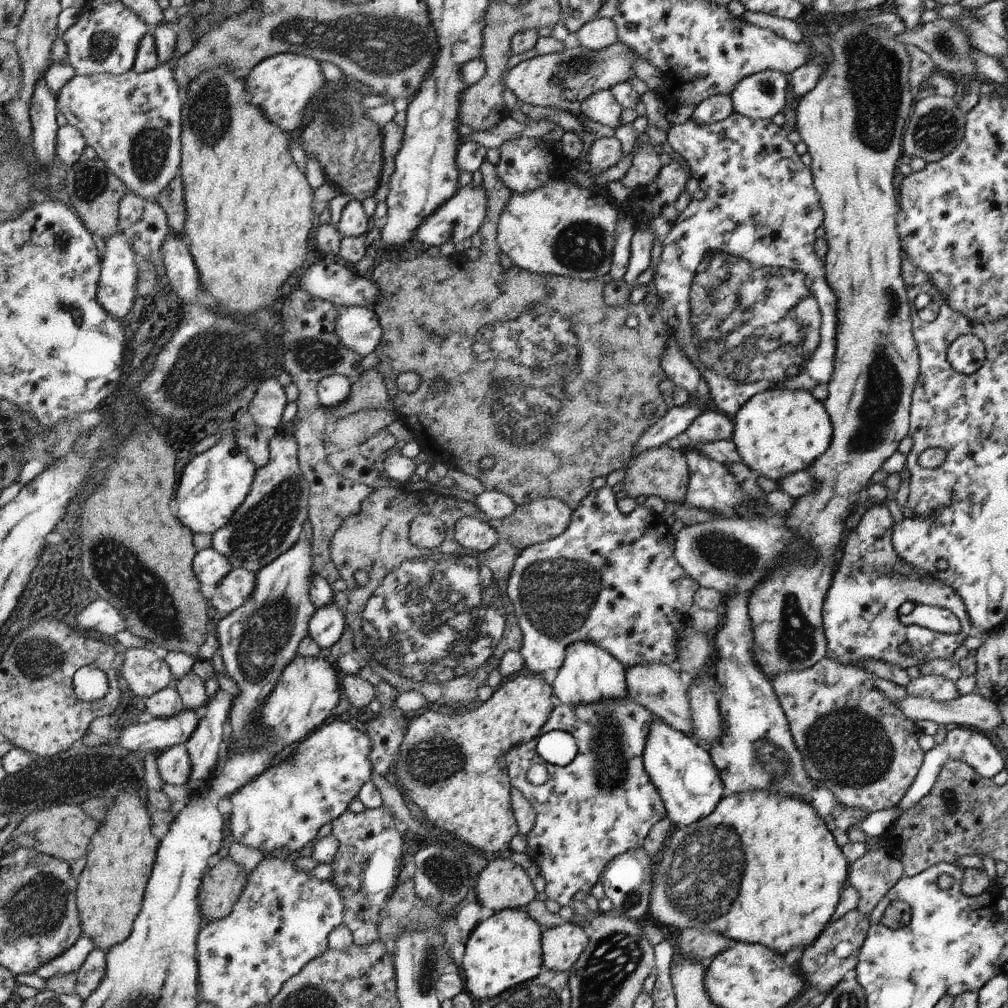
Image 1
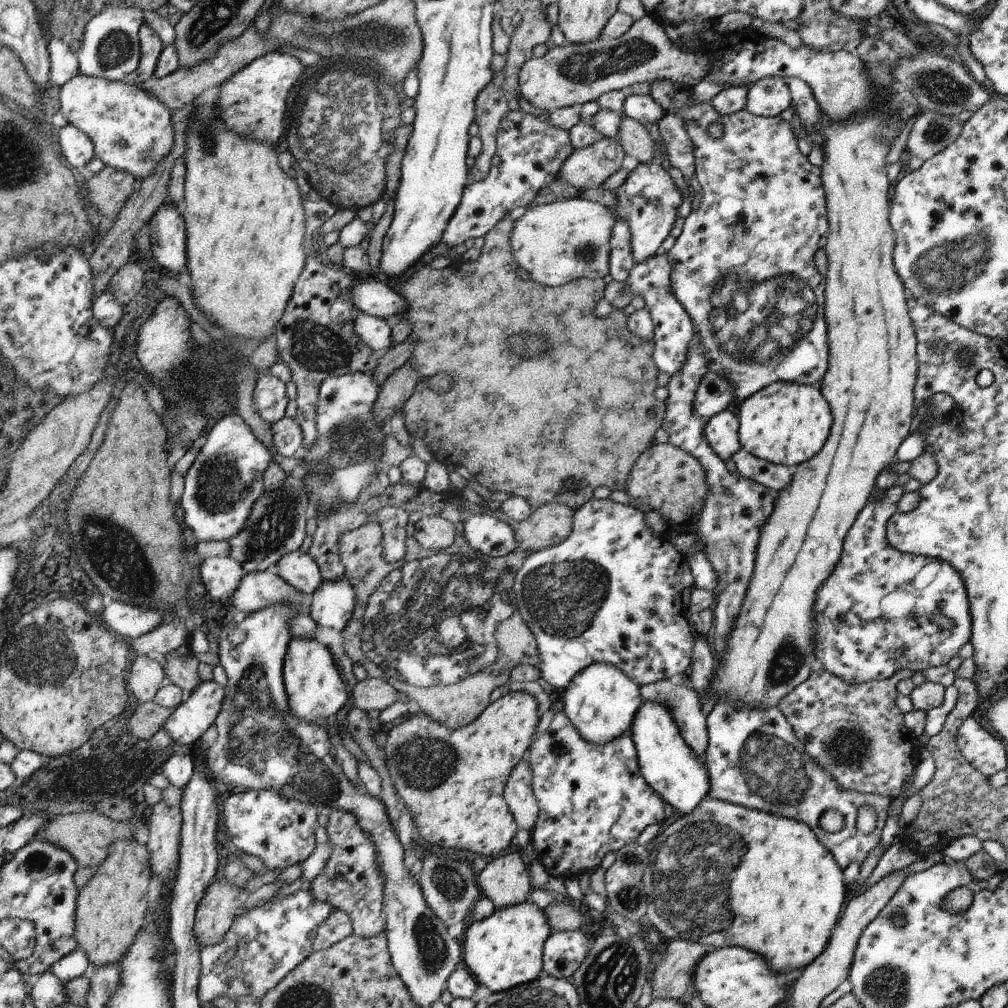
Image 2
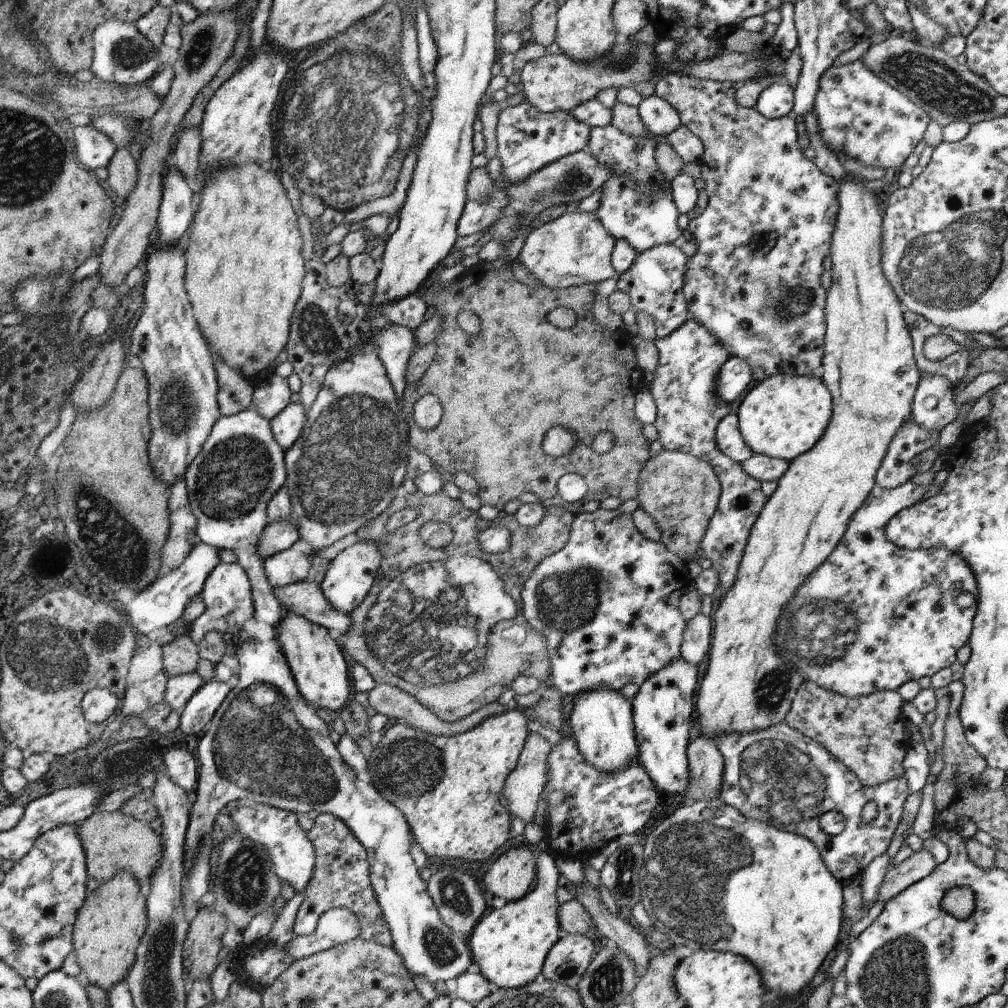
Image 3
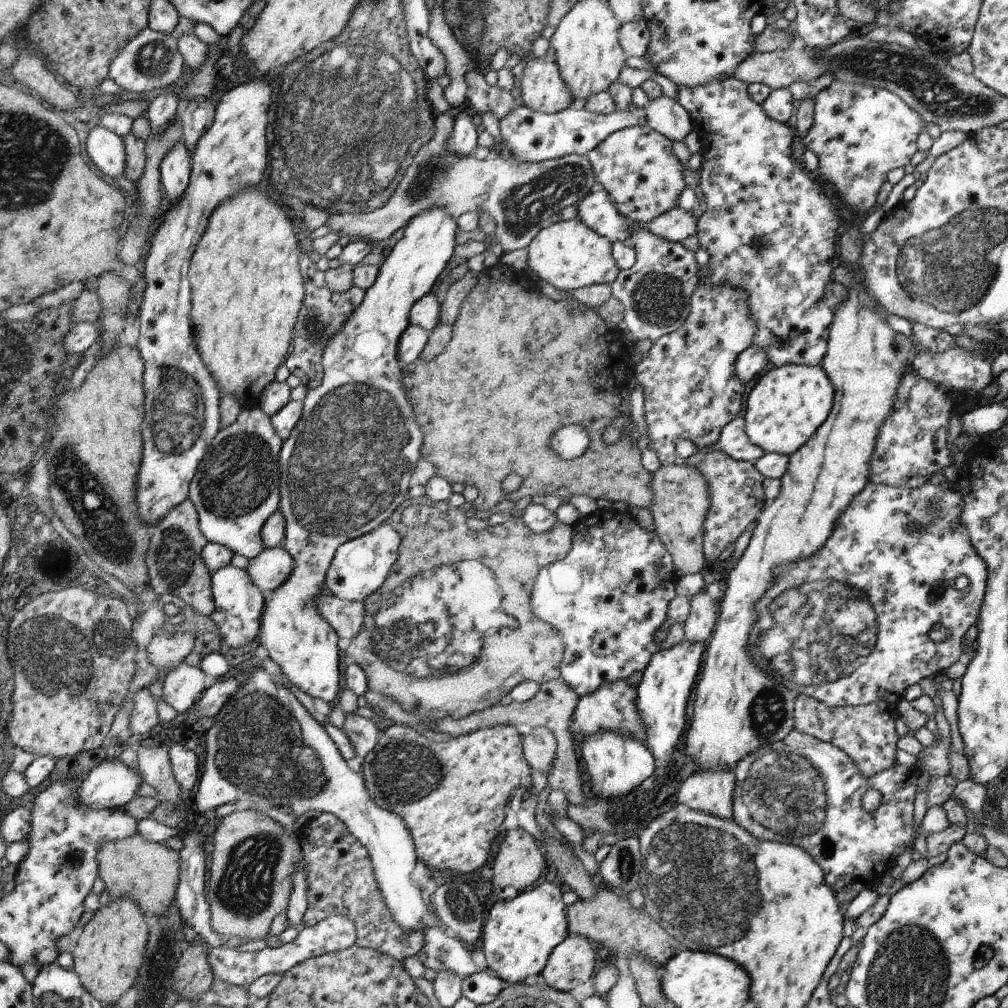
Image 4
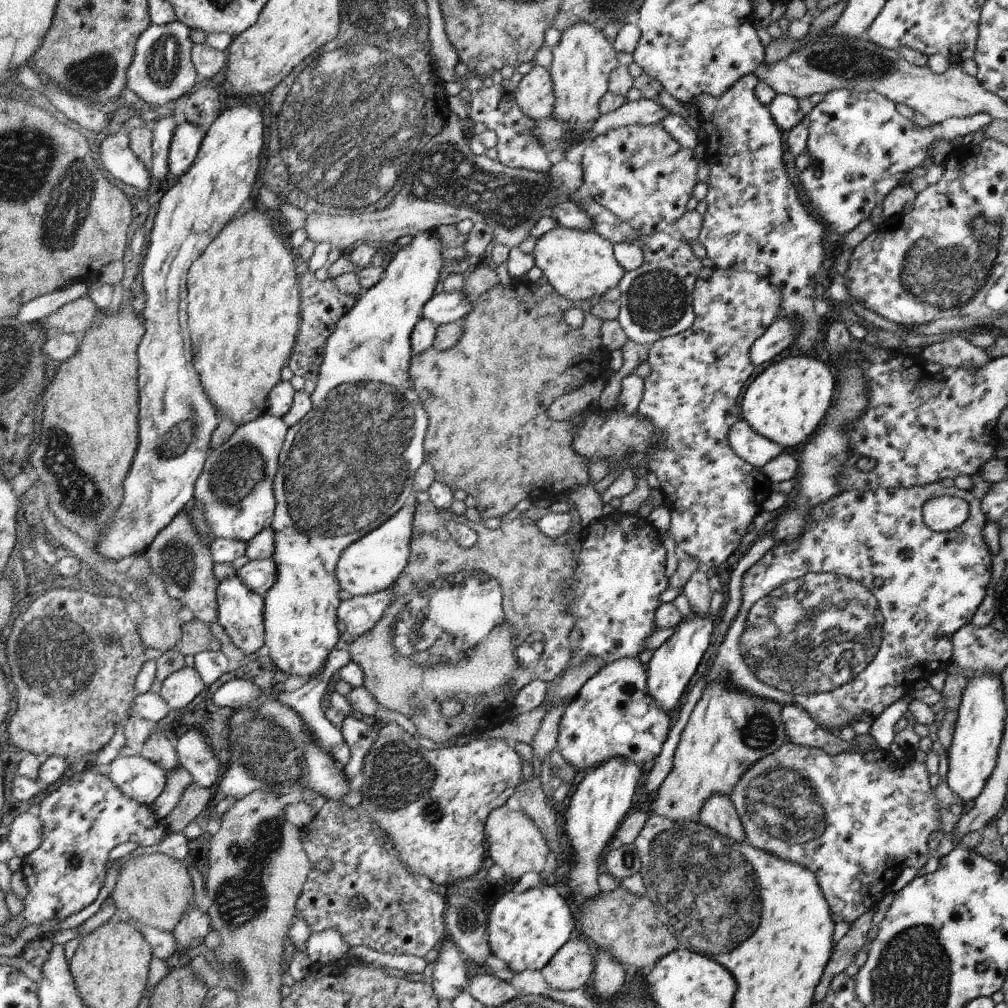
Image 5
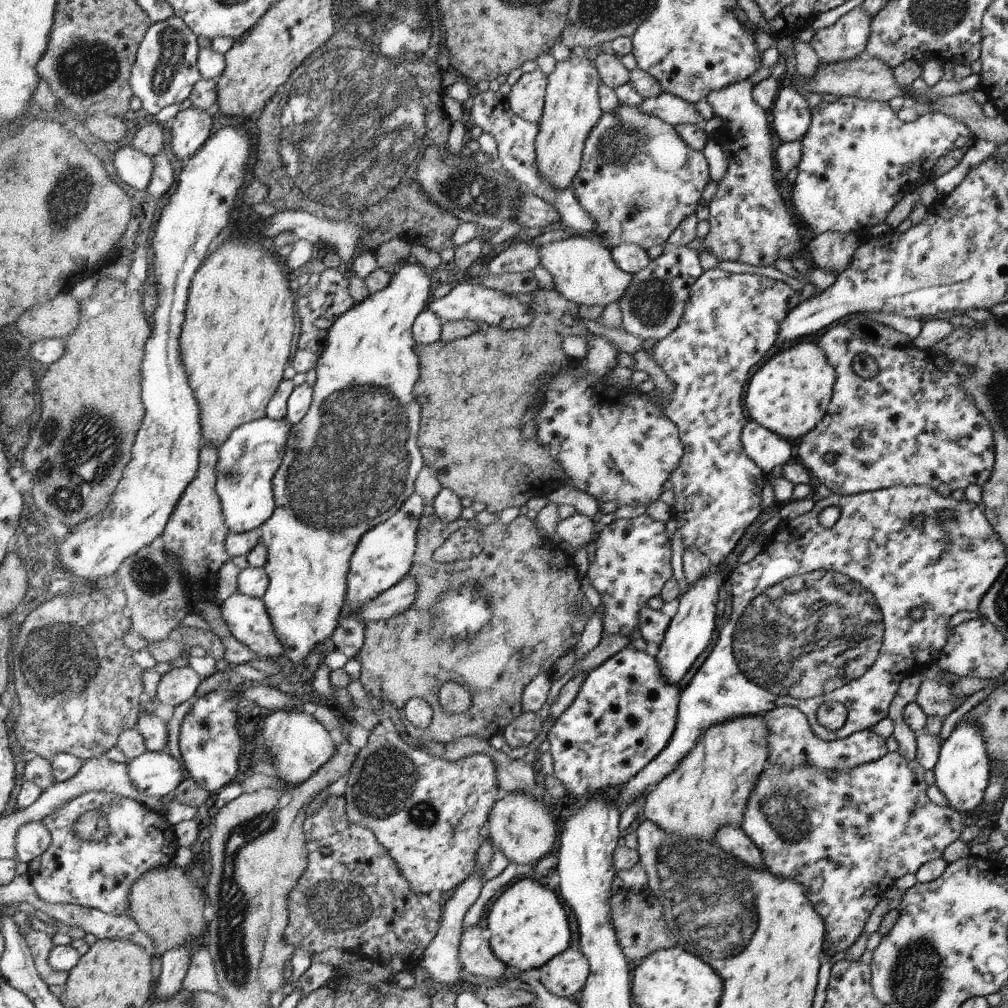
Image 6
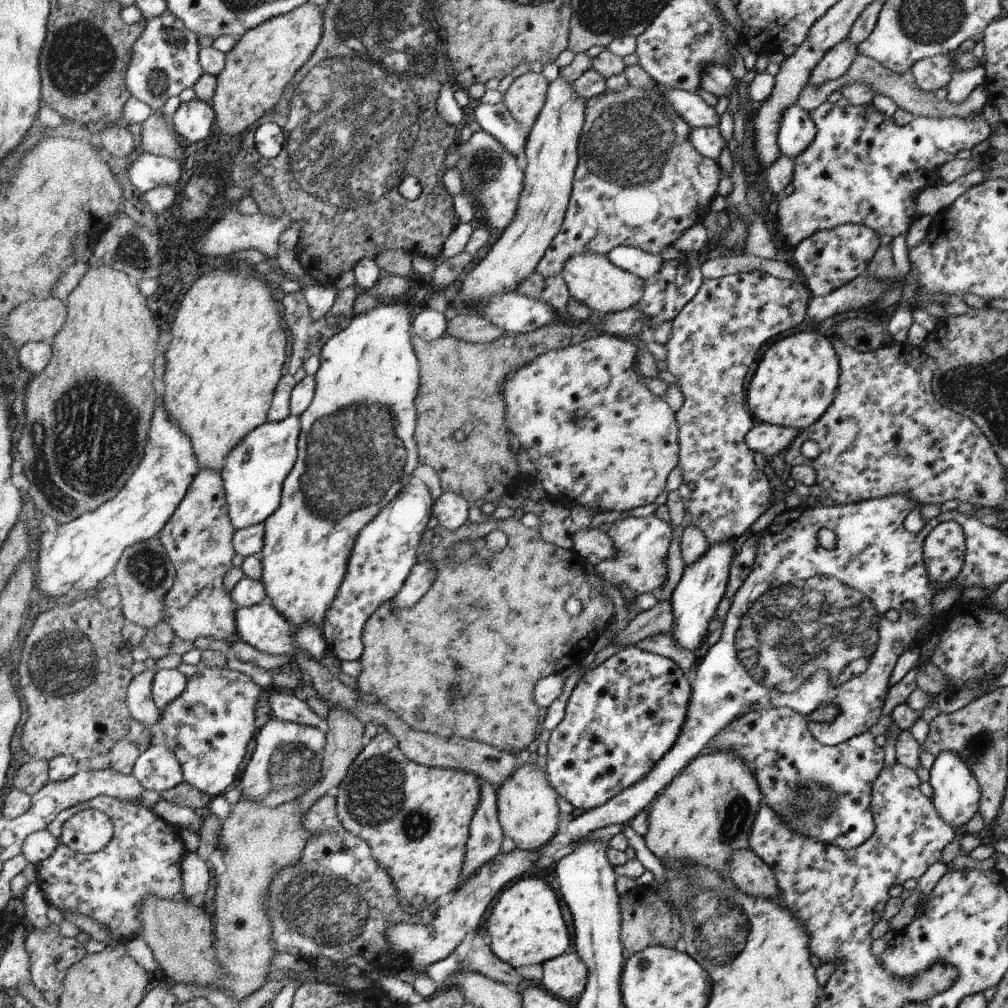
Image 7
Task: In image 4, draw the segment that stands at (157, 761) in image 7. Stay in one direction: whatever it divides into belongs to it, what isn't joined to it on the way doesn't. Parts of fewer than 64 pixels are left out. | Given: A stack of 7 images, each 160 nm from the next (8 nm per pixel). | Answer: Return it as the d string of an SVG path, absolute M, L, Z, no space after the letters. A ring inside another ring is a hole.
M120 759L104 760L84 780L78 798L89 807L97 809L122 809L134 799L142 782L143 778L139 771L129 768Z

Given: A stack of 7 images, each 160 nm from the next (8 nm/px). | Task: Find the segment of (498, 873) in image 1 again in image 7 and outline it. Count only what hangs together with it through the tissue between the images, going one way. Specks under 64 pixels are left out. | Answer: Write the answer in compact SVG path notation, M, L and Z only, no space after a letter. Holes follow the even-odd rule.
M524 763L516 767L497 790L497 817L504 837L514 840L519 849L535 851L550 844L557 833L560 812L558 812L558 794L542 768L536 763Z

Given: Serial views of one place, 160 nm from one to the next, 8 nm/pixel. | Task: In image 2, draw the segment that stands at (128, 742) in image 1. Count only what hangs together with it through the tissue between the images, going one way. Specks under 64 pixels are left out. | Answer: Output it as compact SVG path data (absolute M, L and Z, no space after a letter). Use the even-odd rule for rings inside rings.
M202 681L190 692L188 700L176 707L166 719L163 728L168 730L174 742L197 744L221 709L225 688L216 681Z

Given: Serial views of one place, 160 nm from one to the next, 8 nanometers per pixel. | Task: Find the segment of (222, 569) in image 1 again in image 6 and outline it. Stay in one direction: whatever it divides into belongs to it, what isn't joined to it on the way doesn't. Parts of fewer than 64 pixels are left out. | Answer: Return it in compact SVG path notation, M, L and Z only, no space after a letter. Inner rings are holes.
M235 592L220 609L234 638L248 645L259 659L276 660L284 654L284 645L275 635L270 615L262 599Z

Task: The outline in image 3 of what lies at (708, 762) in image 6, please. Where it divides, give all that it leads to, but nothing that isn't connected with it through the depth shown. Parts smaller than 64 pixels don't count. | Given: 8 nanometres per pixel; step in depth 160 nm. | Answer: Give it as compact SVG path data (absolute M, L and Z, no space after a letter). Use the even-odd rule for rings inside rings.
M853 176L848 181L841 181L843 188L839 192L838 224L830 256L833 262L832 285L828 290L825 309L828 328L825 332L824 364L819 375L826 382L832 396L836 396L836 420L828 424L824 440L820 440L816 448L792 459L786 474L777 480L776 490L768 497L758 522L752 527L735 583L725 592L714 610L712 642L696 699L701 736L713 742L715 737L721 735L742 735L774 727L784 722L791 712L795 695L805 680L800 671L784 661L772 644L772 634L776 630L780 610L787 606L785 604L790 599L793 600L795 592L807 576L833 553L834 547L844 536L850 518L863 506L875 487L878 470L896 431L910 418L912 398L918 386L918 368L912 356L912 337L903 316L904 308L883 273L883 224L878 202L874 198L876 191L863 187L859 180Z

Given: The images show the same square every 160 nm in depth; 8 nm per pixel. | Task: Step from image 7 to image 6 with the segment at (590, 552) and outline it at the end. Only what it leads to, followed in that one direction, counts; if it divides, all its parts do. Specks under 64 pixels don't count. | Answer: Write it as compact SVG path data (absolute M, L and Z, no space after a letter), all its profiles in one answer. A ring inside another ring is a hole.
M576 513L566 520L560 520L556 526L556 532L560 540L568 542L572 548L592 547L592 540L596 541L599 534L594 525L592 518Z

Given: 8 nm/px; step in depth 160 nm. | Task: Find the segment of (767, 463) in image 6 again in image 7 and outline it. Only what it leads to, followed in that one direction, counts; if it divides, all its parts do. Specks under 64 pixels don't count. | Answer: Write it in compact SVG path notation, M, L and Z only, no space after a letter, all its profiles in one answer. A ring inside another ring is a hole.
M758 423L756 428L751 428L747 432L746 441L753 449L769 458L788 449L802 431L794 427Z

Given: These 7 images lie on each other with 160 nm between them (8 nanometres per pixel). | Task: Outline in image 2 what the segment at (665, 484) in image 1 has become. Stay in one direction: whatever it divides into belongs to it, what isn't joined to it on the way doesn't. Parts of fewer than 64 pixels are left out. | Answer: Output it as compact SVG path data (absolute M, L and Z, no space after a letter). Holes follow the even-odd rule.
M656 442L640 455L626 480L627 494L661 514L666 522L699 522L709 486L704 467L689 452L670 443Z

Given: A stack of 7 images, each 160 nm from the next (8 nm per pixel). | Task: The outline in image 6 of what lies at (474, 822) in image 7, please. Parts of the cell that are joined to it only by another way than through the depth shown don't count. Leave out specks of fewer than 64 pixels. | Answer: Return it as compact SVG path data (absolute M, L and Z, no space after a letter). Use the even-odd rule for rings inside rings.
M484 842L484 844L480 846L480 850L478 854L476 854L475 871L472 872L471 876L468 876L468 879L464 880L464 883L460 884L454 892L447 895L448 902L444 904L442 931L432 940L430 947L424 952L420 966L427 970L434 981L442 984L442 987L450 987L460 980L463 980L460 974L460 972L464 970L460 963L463 921L469 908L478 900L481 890L485 885L485 881L482 882L482 870L490 864L494 851L493 846L489 842Z

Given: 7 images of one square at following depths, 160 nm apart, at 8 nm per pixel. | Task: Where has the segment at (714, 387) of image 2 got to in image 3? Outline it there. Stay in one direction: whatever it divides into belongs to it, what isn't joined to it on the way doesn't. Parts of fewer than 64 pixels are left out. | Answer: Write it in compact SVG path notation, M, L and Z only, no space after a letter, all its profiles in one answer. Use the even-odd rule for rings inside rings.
M732 356L721 368L717 378L717 393L727 402L738 400L750 386L755 374L743 358Z

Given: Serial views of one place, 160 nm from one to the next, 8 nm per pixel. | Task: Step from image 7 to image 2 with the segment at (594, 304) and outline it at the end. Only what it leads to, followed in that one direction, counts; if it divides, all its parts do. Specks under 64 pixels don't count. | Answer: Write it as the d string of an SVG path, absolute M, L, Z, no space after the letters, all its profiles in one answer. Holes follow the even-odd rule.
M580 197L540 206L528 206L511 234L511 249L520 272L537 283L561 287L578 279L602 279L610 273L611 232L616 224L612 211L598 202Z

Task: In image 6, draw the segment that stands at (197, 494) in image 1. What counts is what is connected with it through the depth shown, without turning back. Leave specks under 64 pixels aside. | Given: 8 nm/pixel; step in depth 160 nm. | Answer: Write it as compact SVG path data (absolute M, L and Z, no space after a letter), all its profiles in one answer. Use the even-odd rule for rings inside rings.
M265 417L244 424L219 447L219 460L216 462L216 492L222 501L223 515L230 533L259 531L264 523L275 513L274 479L276 472L283 464L284 448L287 447L288 436L291 436L292 424L285 419Z

